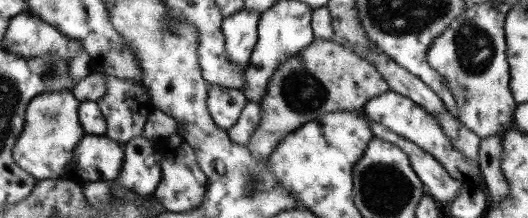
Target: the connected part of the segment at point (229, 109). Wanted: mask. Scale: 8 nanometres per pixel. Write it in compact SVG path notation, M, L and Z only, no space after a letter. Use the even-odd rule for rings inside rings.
M208 84L207 90L210 117L221 130L227 132L236 124L244 105L249 100L244 92L236 90L236 88Z

